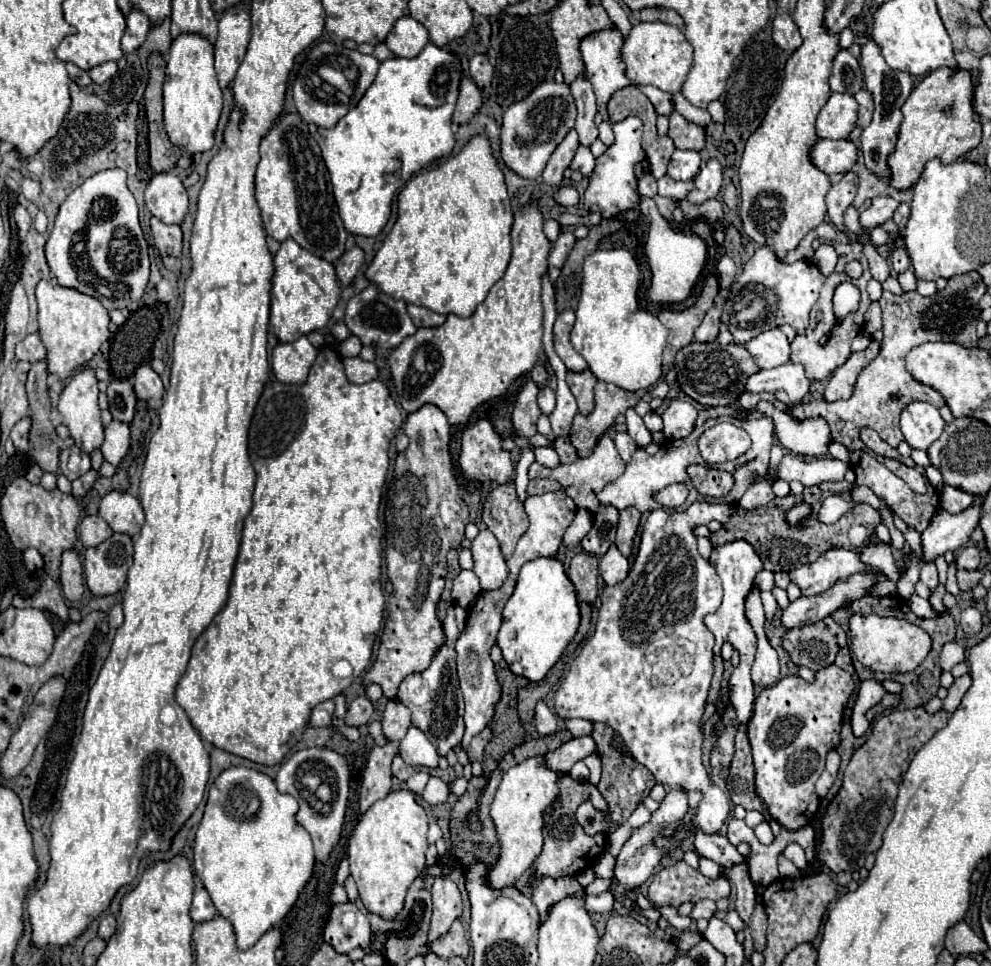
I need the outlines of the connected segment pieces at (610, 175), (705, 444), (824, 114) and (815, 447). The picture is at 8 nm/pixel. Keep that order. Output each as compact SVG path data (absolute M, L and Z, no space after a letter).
M628 116L626 120L612 124L612 130L614 130L616 142L596 160L594 172L590 176L590 184L584 192L584 208L590 212L600 212L604 218L610 218L630 208L638 208L640 194L636 190L634 164L646 158L646 152L642 148L644 124L638 116Z
M718 422L716 426L708 428L698 440L700 456L708 464L722 464L728 460L736 460L738 456L746 454L750 446L752 440L748 432L730 422Z
M834 92L818 114L816 134L820 138L828 138L828 140L846 138L850 134L850 130L854 128L856 110L858 110L858 104L856 104L854 96Z
M758 402L756 410L774 420L776 436L784 448L800 456L822 458L828 454L830 428L826 420L796 420L786 412L774 408L770 402Z

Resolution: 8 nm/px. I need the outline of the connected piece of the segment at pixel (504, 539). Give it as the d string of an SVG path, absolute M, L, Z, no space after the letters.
M512 482L496 486L488 494L482 506L482 520L486 522L488 530L492 530L494 536L498 538L502 554L510 558L516 542L528 528L524 504L518 500L518 494Z

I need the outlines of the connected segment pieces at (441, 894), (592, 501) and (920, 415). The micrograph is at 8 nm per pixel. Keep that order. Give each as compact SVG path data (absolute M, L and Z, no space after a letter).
M434 878L432 886L432 922L428 930L428 946L444 936L452 922L462 916L460 890L450 878Z
M604 434L598 440L594 452L586 460L574 460L570 464L560 464L558 468L552 468L552 470L546 470L538 462L534 462L530 466L530 472L528 474L530 474L530 478L546 478L548 476L548 478L560 482L562 490L576 502L578 508L586 508L588 512L596 512L596 508L600 506L600 502L596 500L596 492L600 492L600 488L604 488L604 484L612 482L622 472L624 472L624 460L618 456L612 438L608 434Z
M912 402L902 412L900 428L902 428L904 440L912 448L928 450L930 444L940 438L944 430L944 420L934 406L926 402Z

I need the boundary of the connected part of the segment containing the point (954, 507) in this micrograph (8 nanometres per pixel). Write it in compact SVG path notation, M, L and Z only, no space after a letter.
M944 486L940 490L940 504L946 512L950 514L960 514L964 512L966 508L970 508L974 504L974 496L964 492L964 490L958 490L958 488L952 488L952 486Z

